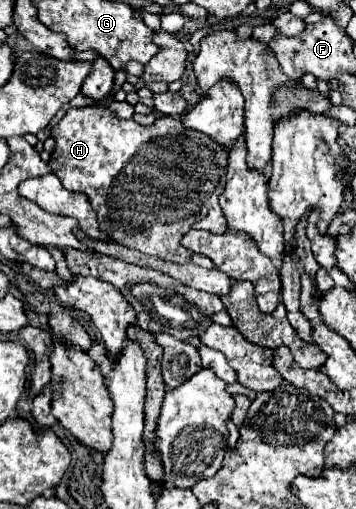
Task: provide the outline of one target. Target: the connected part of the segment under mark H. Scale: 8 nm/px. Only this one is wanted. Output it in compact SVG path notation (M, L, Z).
M102 104L70 108L54 126L52 136L56 140L56 148L48 162L52 172L62 180L66 190L84 192L90 198L90 204L98 212L102 232L106 232L114 242L162 260L214 268L214 262L210 262L210 258L182 248L180 242L192 228L210 230L214 234L228 230L222 208L218 206L218 198L222 194L222 188L226 186L228 150L222 150L218 142L202 132L186 130L180 118L176 120L176 126L172 116L160 116L154 124L140 126L134 120L114 116Z

